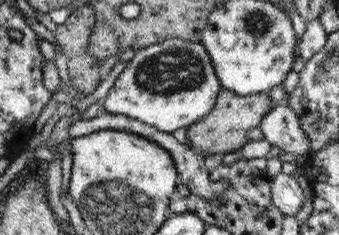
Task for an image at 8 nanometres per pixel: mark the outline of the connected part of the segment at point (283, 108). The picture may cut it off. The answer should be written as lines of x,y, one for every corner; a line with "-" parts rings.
288,105
275,106
258,127
264,139
285,152
303,155
310,149
310,138
302,130
297,113

